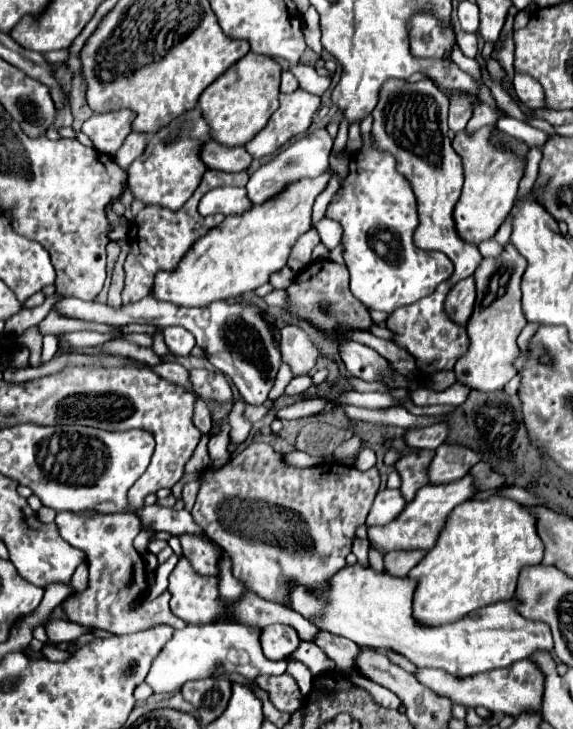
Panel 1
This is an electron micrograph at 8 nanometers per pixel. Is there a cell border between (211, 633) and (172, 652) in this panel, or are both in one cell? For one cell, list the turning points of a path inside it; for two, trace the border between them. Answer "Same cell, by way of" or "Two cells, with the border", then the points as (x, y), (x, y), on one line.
Same cell, by way of (200, 638), (173, 652)

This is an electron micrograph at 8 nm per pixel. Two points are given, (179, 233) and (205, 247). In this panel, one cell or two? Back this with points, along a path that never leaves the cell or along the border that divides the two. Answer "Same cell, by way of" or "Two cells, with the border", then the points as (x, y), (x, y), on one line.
Two cells, with the border (152, 296), (157, 273), (161, 271), (175, 271), (181, 259), (191, 250), (191, 247), (213, 227), (217, 227), (219, 223), (222, 223), (224, 216)

